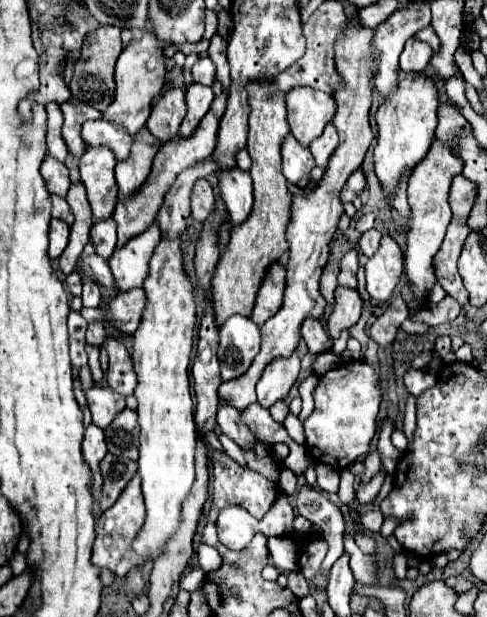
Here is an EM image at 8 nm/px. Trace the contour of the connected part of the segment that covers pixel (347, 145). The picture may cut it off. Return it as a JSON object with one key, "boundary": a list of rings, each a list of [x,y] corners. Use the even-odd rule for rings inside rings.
{"boundary":[[[348,18],[346,30],[338,36],[338,42],[334,44],[336,50],[336,70],[342,78],[342,90],[334,90],[334,98],[338,102],[336,114],[334,114],[334,126],[338,130],[338,150],[334,150],[334,156],[330,156],[330,162],[326,166],[324,178],[316,184],[314,190],[306,190],[304,194],[292,196],[290,206],[290,222],[286,228],[286,240],[290,244],[290,258],[286,264],[286,290],[284,290],[284,302],[280,310],[260,328],[262,334],[262,350],[254,358],[252,366],[248,368],[242,378],[234,378],[230,382],[222,382],[218,394],[222,402],[230,402],[238,412],[244,412],[250,404],[256,402],[254,386],[260,380],[266,364],[270,364],[274,358],[288,358],[296,348],[300,340],[300,324],[304,318],[322,318],[326,300],[322,298],[318,290],[320,274],[328,262],[330,254],[330,240],[338,228],[338,220],[344,214],[340,190],[350,178],[354,170],[362,166],[364,154],[372,142],[372,130],[370,130],[370,104],[372,104],[372,80],[374,80],[374,58],[378,58],[378,52],[372,44],[374,30],[360,24],[360,18]]]}

